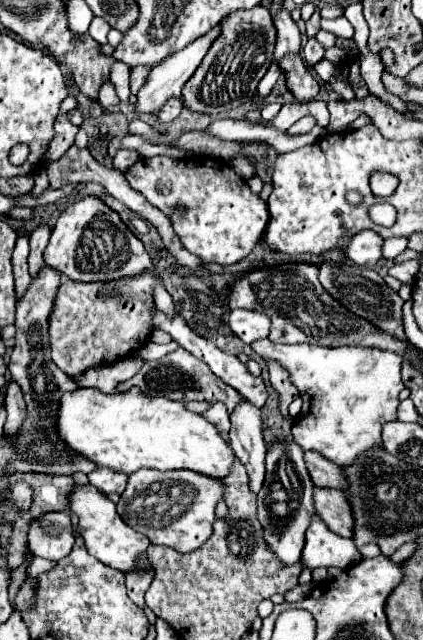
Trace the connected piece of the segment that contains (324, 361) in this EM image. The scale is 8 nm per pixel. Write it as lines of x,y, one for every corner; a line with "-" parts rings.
269,339
255,341
253,351
263,357
265,361
277,361
287,373
289,381
299,389
299,397
303,399
303,407
299,417
293,423
293,439
301,445
303,451
317,451
325,459
337,463
339,467
347,467
355,463
355,459
371,449
383,447
381,429
385,423
397,419
397,405
399,393
403,391
401,381
401,365
403,359
391,351
383,351
377,347
319,347
311,343
297,343
297,345
277,345

